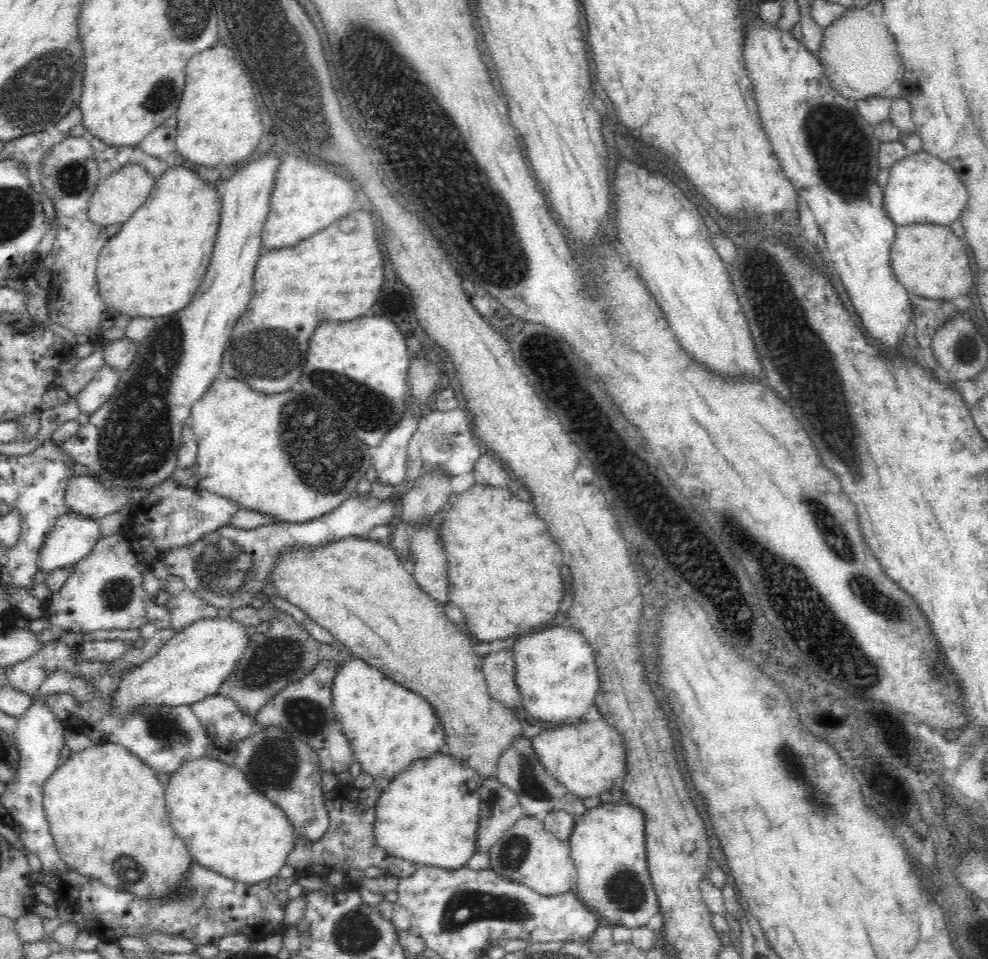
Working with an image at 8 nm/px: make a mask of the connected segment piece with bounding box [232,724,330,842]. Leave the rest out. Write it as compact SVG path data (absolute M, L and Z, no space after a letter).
M278 724L257 727L250 736L240 740L234 750L233 765L242 771L248 781L254 782L258 792L268 796L290 820L296 836L318 842L330 826L330 817L324 805L322 769L317 752L302 740L304 736L292 726Z

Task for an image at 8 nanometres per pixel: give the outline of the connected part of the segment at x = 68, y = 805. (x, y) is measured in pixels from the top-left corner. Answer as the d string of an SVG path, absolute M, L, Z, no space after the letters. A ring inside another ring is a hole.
M99 743L71 753L43 788L46 819L62 861L84 877L130 891L144 900L169 899L168 896L177 891L189 874L194 857L170 825L165 806L165 786L157 775L132 751L116 743Z

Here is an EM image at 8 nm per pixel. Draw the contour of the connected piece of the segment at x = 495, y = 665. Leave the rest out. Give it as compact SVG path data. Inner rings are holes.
M503 649L495 654L488 653L482 659L481 669L490 696L511 709L520 710L521 694L514 680L514 657L511 651Z

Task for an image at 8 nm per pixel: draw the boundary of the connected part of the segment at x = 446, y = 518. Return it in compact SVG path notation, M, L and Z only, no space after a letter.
M474 483L464 492L457 494L456 502L446 511L440 513L441 522L439 524L439 542L442 543L442 550L446 553L446 578L449 583L449 600L452 604L461 608L463 612L463 623L466 632L475 642L492 642L493 640L504 640L512 635L528 633L532 628L542 628L554 620L558 614L562 596L564 596L564 584L560 578L561 569L564 565L563 554L560 547L554 542L549 534L546 523L537 515L534 505L519 499L507 487L490 486Z

